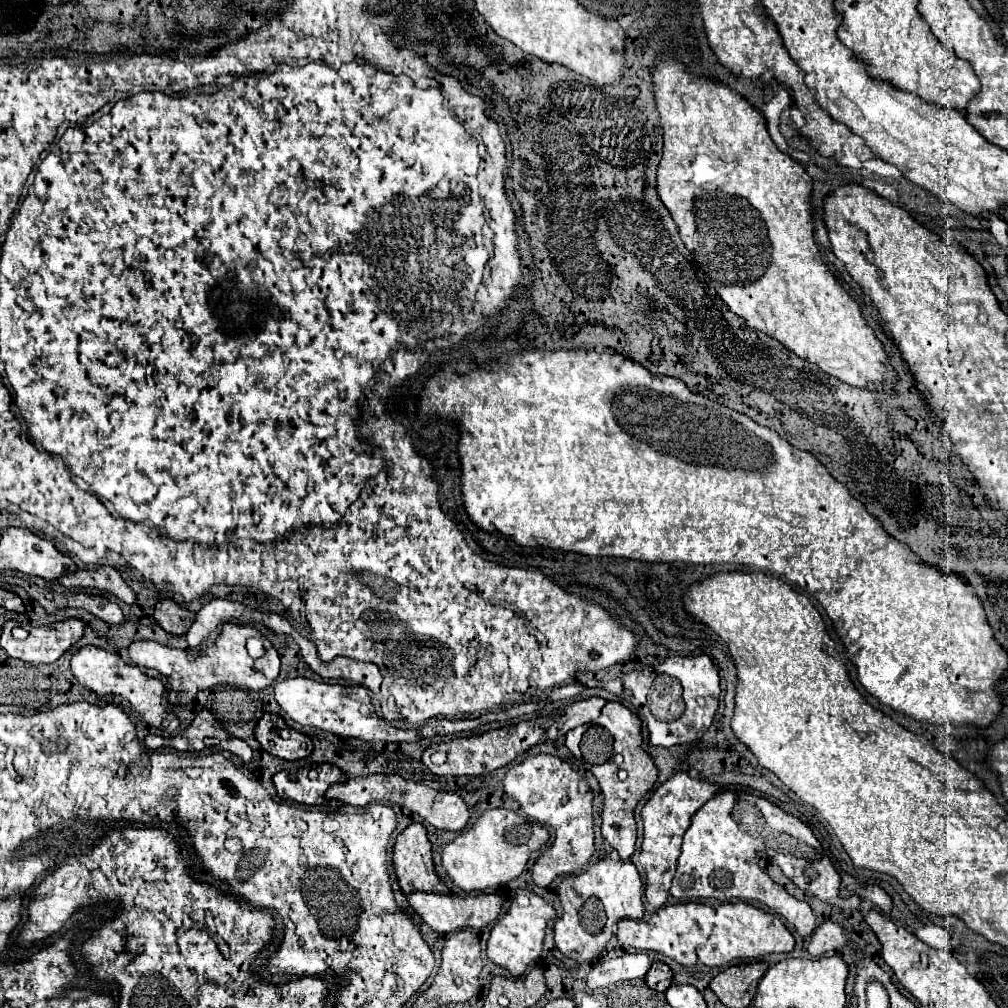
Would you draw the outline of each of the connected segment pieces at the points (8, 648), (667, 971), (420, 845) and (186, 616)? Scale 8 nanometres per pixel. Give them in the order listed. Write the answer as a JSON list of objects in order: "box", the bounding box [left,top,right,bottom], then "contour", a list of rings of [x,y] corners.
[{"box":[1,620,85,664],"contour":[[[65,620],[47,624],[41,628],[31,628],[29,636],[23,642],[17,642],[11,636],[11,628],[17,622],[7,622],[1,634],[3,650],[17,660],[29,664],[53,664],[57,662],[77,640],[83,636],[85,624],[81,620]]]},{"box":[645,962,673,992],"contour":[[[653,962],[651,970],[645,976],[645,982],[649,988],[657,992],[665,992],[673,984],[673,972],[665,962]]]},{"box":[393,824,449,894],"contour":[[[411,824],[397,836],[393,846],[393,862],[403,894],[449,894],[449,888],[441,882],[433,868],[431,842],[427,840],[427,830],[423,824]]]},{"box":[155,598,195,636],"contour":[[[165,598],[165,600],[157,602],[157,606],[155,606],[155,620],[159,622],[159,626],[165,632],[183,636],[191,628],[191,622],[195,620],[195,614],[181,608],[175,600]]]}]

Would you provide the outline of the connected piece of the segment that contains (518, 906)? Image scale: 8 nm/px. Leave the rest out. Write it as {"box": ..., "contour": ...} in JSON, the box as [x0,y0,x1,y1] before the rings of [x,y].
{"box":[487,890,555,976],"contour":[[[517,890],[515,898],[511,902],[511,908],[507,914],[495,922],[489,942],[487,942],[487,958],[495,962],[497,966],[509,970],[513,976],[525,974],[527,966],[539,958],[541,948],[543,948],[543,938],[545,938],[545,928],[547,922],[555,918],[555,908],[545,902],[541,896],[529,892],[529,890]]]}

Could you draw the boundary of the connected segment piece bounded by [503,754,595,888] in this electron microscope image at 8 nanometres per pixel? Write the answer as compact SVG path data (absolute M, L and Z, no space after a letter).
M537 754L525 758L521 764L515 764L505 780L505 792L521 804L521 810L533 820L547 824L553 828L555 840L553 844L537 858L531 868L533 880L541 888L549 888L549 884L559 876L571 876L585 868L595 852L595 832L593 832L593 792L587 780L573 770L567 762L549 756Z

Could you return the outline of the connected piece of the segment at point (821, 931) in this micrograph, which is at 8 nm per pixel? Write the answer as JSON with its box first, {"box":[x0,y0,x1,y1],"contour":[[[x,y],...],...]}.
{"box":[807,922,845,956],"contour":[[[823,922],[821,926],[817,926],[811,934],[811,940],[809,940],[809,946],[807,946],[807,952],[811,956],[825,956],[827,954],[827,948],[829,952],[833,954],[839,954],[841,948],[845,948],[845,934],[843,934],[843,928],[835,922]]]}

